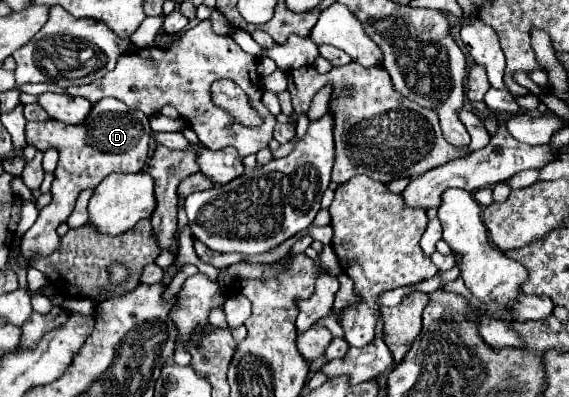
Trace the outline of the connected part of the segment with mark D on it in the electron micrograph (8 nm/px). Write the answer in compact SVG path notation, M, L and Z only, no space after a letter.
M103 98L91 108L89 116L81 124L63 124L57 120L27 122L25 136L27 144L35 146L41 152L49 148L57 148L59 152L59 164L51 186L53 200L41 210L35 224L23 234L21 240L21 252L29 266L33 256L49 256L59 248L61 236L57 234L57 228L71 216L71 206L75 204L81 190L95 188L111 172L139 172L145 166L151 126L149 118L143 112L131 110L115 98Z

